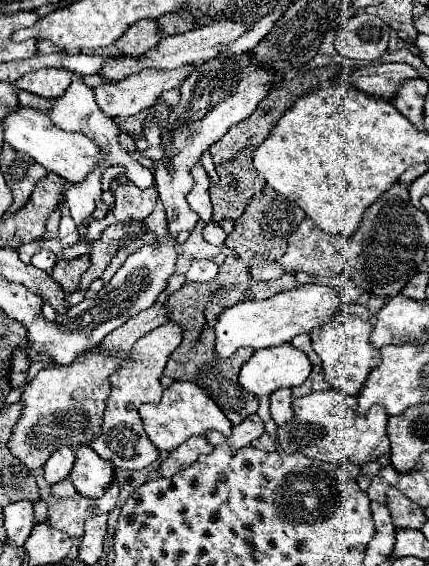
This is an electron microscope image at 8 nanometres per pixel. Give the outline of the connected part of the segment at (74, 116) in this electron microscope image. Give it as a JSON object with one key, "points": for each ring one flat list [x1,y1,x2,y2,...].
{"points":[[72,74,72,84,68,86,64,96,60,96,60,98,48,100,48,98,40,98,40,96,28,94,24,90,18,90,18,102,20,102,20,106,32,106,32,108,42,110,56,126,60,126,66,132,80,132,80,134,88,136,104,152,104,156,106,156,106,164,102,164,104,168,106,166,110,168,110,166,116,166,116,164,126,164,128,154,118,144,120,128,114,124,114,120,106,118,106,114,100,110,100,106,96,106,94,90,90,86,86,86,82,74]]}

